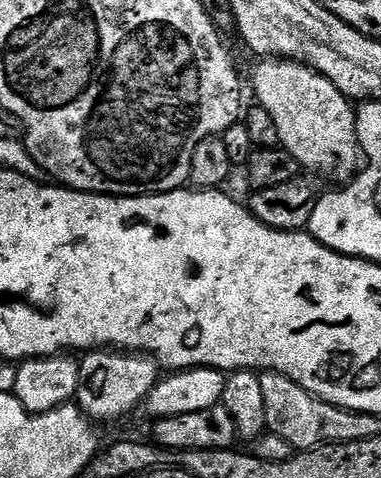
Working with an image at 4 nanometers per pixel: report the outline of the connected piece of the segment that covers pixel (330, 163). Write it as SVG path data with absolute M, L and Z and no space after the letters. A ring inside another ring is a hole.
M266 59L254 73L257 104L272 114L280 130L280 146L287 149L303 170L323 173L334 183L349 183L358 176L363 164L362 146L358 144L356 109L353 104L315 69L300 61Z

